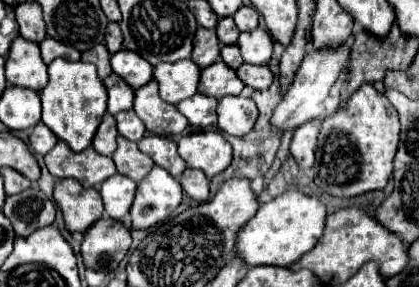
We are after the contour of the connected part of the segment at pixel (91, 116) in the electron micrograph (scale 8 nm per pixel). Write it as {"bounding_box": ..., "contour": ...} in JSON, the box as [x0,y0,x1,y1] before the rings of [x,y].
{"bounding_box":[39,59,107,153],"contour":[[[55,59],[49,65],[49,83],[39,95],[43,103],[43,123],[75,153],[87,149],[107,111],[107,89],[97,77],[97,67],[85,61]]]}

